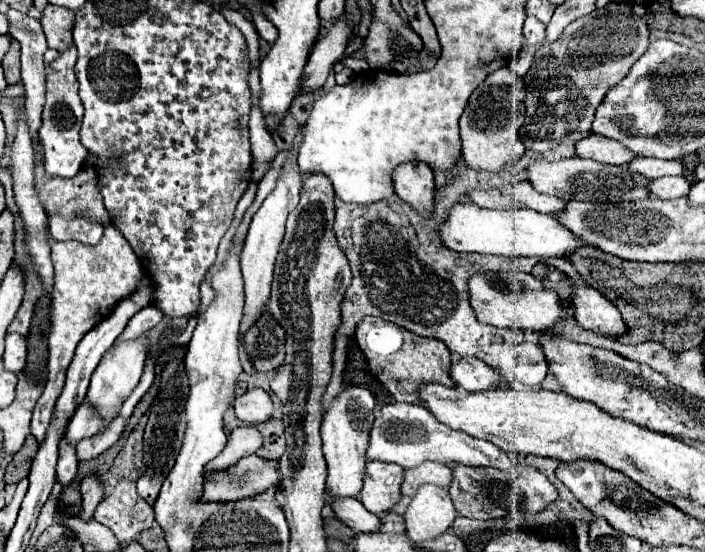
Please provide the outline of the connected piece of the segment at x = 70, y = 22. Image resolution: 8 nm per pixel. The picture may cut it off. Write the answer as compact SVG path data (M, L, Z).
M48 5L42 15L42 27L48 39L48 47L56 51L68 49L72 45L72 27L74 27L74 11Z

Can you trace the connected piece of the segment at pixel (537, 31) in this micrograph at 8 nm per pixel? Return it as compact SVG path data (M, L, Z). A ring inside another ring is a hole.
M526 17L526 23L524 23L524 45L538 45L538 43L544 43L544 23L536 21L534 17Z

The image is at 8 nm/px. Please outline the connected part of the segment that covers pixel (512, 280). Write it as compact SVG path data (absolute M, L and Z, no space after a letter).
M482 273L470 279L470 303L482 323L494 327L510 327L520 331L554 331L556 323L566 315L558 303L558 295L546 289L528 273Z

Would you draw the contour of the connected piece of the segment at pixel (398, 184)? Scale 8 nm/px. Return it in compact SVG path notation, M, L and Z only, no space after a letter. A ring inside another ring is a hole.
M404 163L394 171L396 195L422 217L432 217L434 209L434 173L428 165Z

